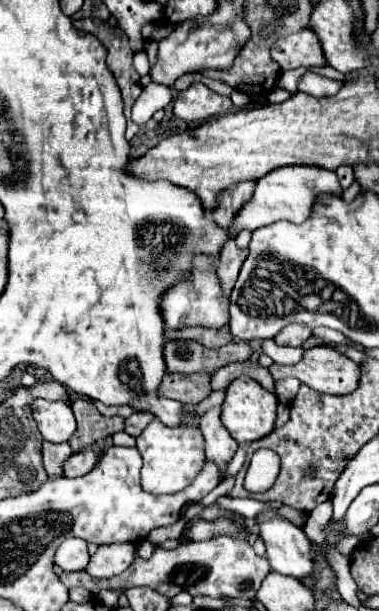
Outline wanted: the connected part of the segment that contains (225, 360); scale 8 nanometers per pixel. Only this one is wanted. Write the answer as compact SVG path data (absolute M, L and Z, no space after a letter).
M168 340L164 346L164 360L170 374L196 374L196 372L216 372L230 362L244 362L252 354L248 342L230 342L222 348L204 348L198 342L188 340Z

